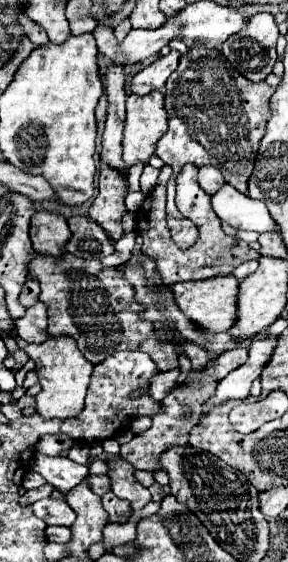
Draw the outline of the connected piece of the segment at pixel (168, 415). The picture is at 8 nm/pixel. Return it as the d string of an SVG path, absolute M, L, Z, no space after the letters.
M180 339L180 343L182 343L182 353L192 361L192 369L190 369L184 385L178 385L170 395L164 397L162 409L152 417L152 427L148 431L134 435L132 441L128 441L120 447L120 457L124 457L136 469L142 469L142 471L152 471L152 473L162 471L164 467L160 463L160 455L164 451L168 451L170 447L176 447L176 445L182 445L182 447L190 445L188 435L202 417L202 405L216 393L216 387L218 387L218 379L204 373L204 369L210 365L208 351L194 343L188 343L184 339Z

